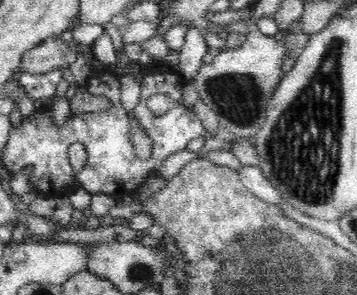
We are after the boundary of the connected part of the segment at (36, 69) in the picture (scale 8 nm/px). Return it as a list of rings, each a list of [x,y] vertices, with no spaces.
[[[54,37],[29,49],[22,56],[19,69],[24,73],[43,74],[76,61],[76,50]]]

